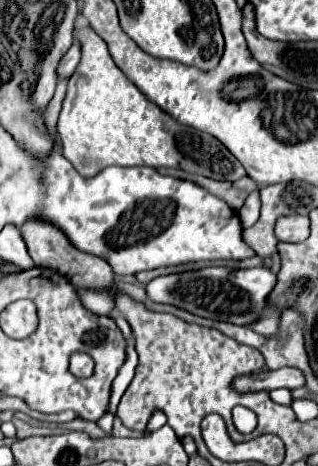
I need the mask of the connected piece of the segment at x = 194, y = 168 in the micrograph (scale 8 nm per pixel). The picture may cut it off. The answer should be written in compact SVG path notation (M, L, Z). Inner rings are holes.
M77 28L75 40L81 44L81 60L67 82L67 94L57 122L63 142L63 156L75 170L91 178L107 166L169 166L213 180L239 180L245 176L241 162L213 136L177 126L161 108L147 100L137 86L113 64L107 44L91 30Z

